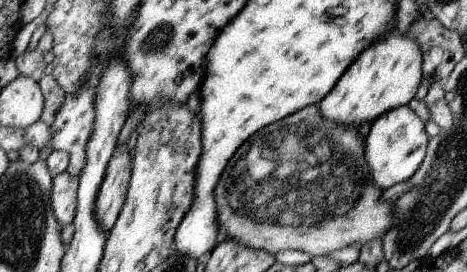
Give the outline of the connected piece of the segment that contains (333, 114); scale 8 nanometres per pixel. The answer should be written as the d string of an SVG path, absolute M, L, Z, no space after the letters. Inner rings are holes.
M396 29L390 31L349 65L348 71L340 77L336 87L320 101L320 112L327 121L364 131L377 117L385 115L389 110L408 105L415 98L422 80L422 61L423 52L417 41L401 35Z

